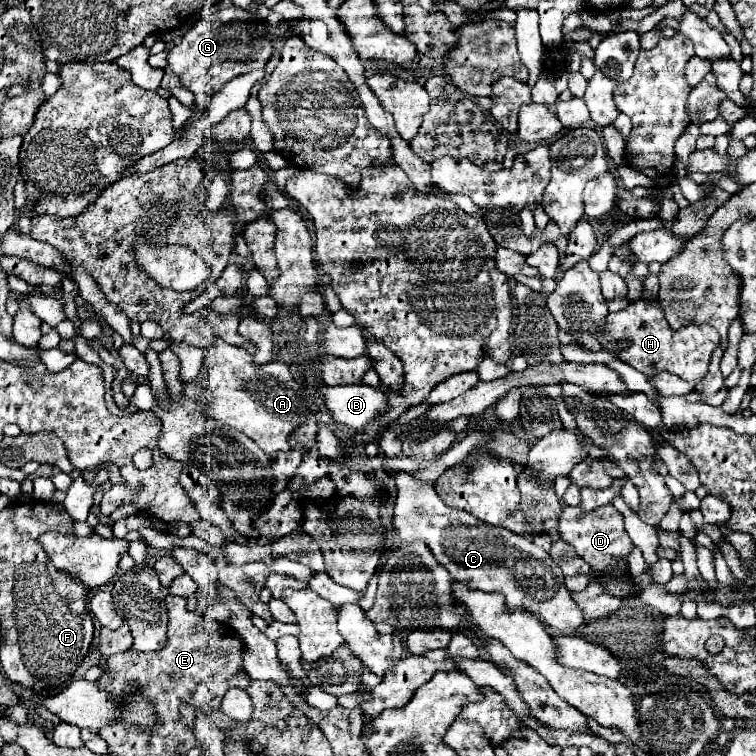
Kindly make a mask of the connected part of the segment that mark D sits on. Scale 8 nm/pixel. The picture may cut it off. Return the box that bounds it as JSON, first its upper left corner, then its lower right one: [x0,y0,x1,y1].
[557,505,633,571]

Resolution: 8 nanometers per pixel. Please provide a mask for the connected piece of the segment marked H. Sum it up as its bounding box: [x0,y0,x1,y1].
[597,299,719,383]

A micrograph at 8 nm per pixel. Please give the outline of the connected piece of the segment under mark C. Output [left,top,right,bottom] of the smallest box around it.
[391,471,583,635]

